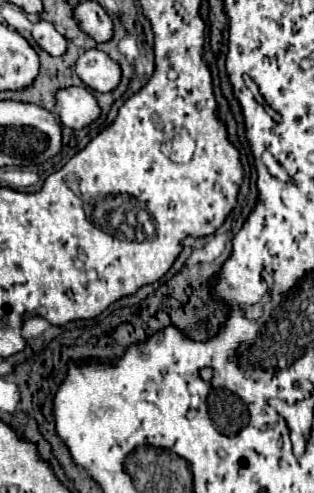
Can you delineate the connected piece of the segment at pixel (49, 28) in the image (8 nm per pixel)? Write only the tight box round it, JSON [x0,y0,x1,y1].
[33,21,67,57]

